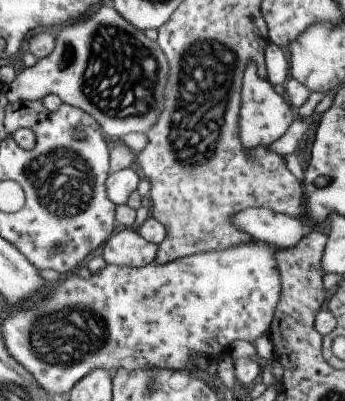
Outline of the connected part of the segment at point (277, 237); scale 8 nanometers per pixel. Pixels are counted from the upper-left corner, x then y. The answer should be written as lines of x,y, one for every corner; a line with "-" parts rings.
264,207
243,210
234,215
232,223
235,227
248,233
253,239
280,249
296,247
310,231
301,218
291,217
284,213
275,213

